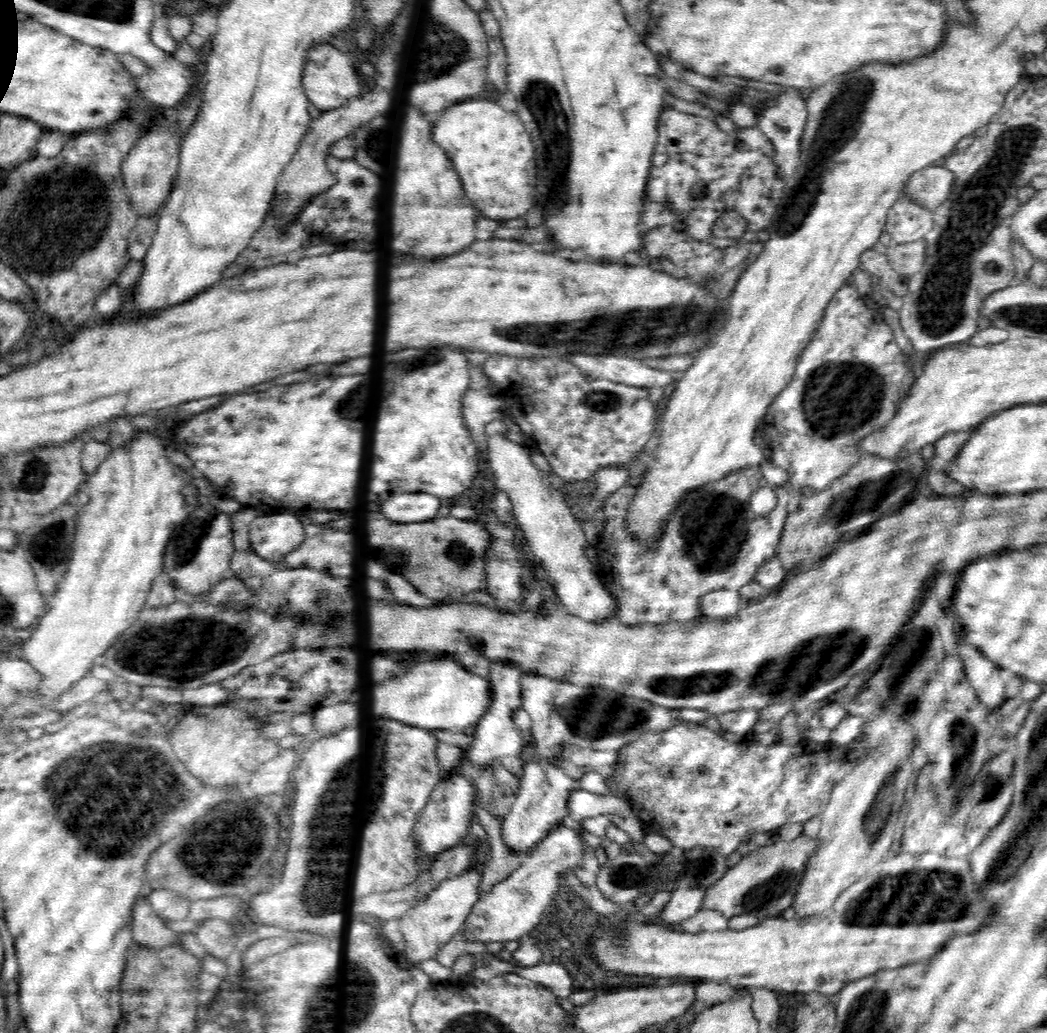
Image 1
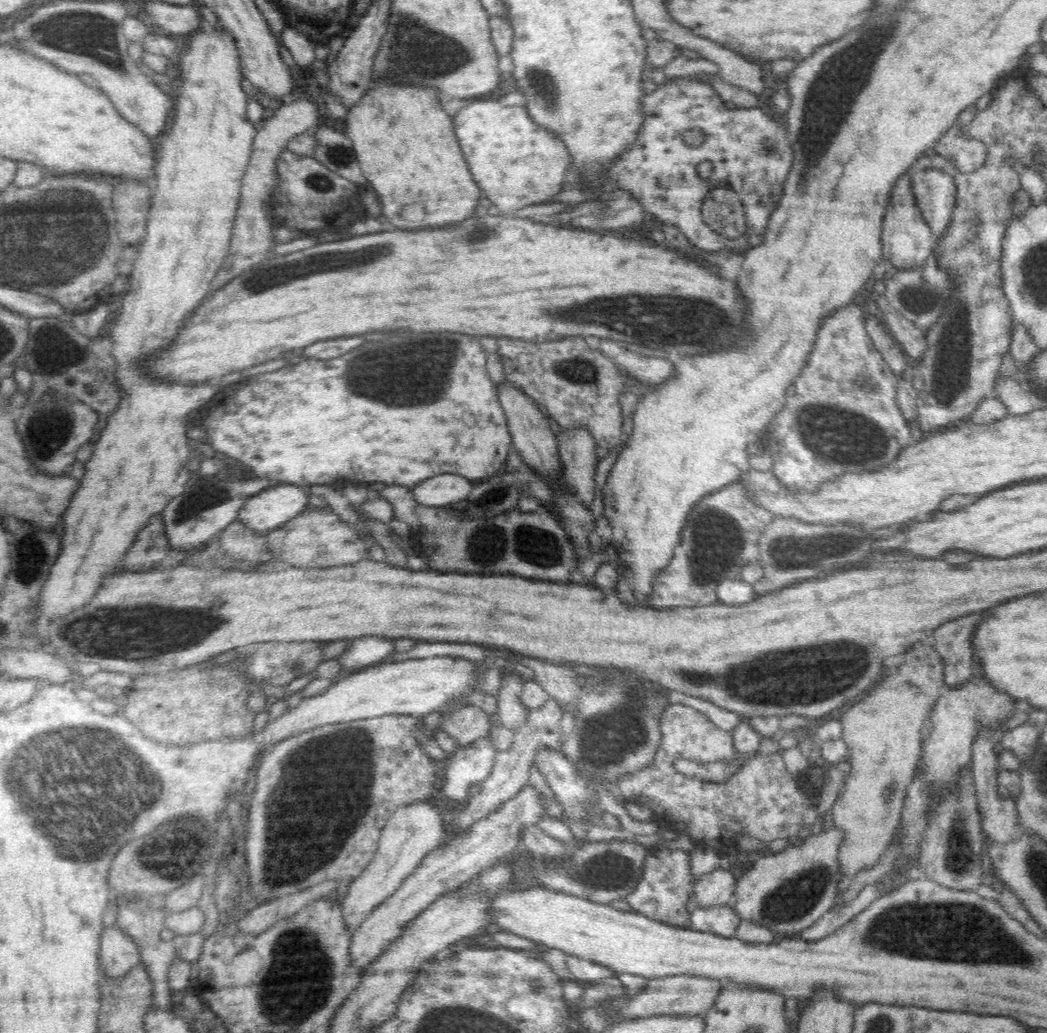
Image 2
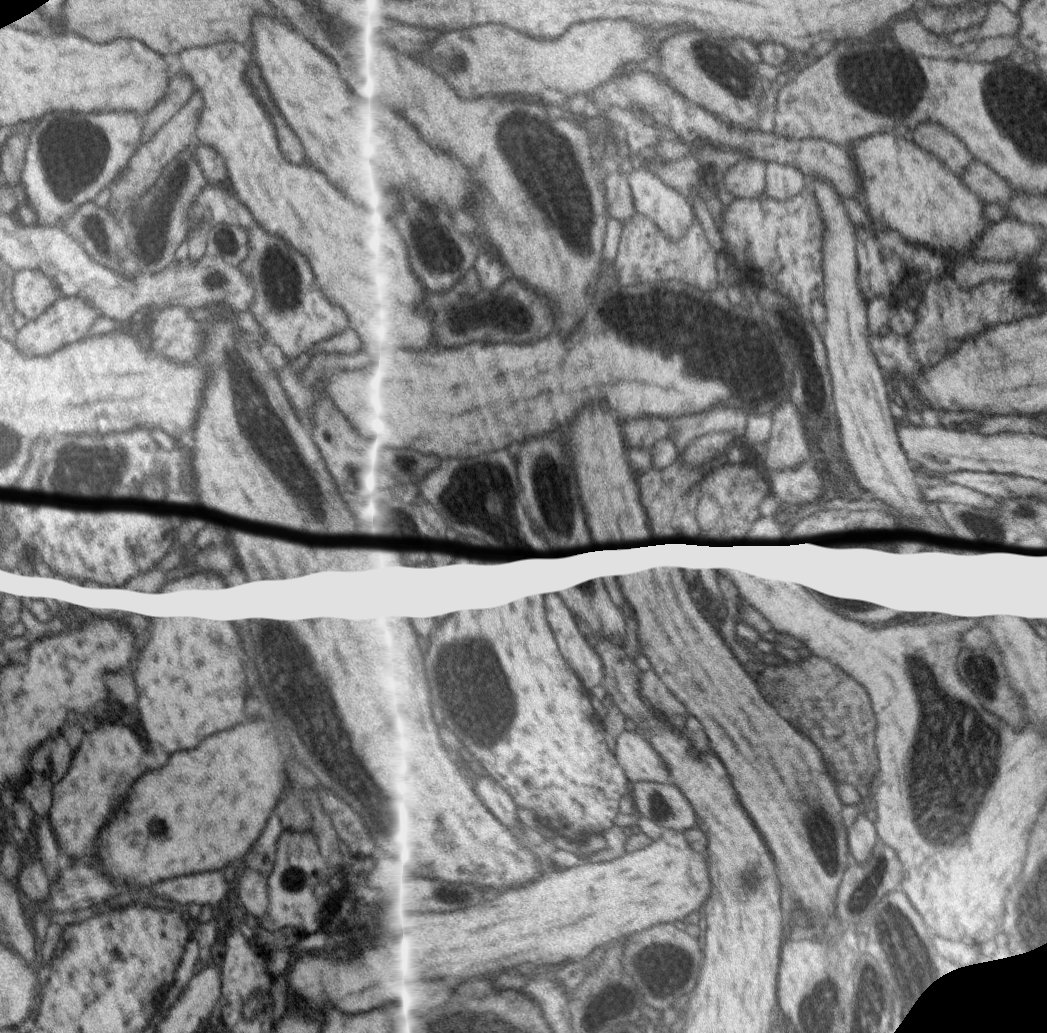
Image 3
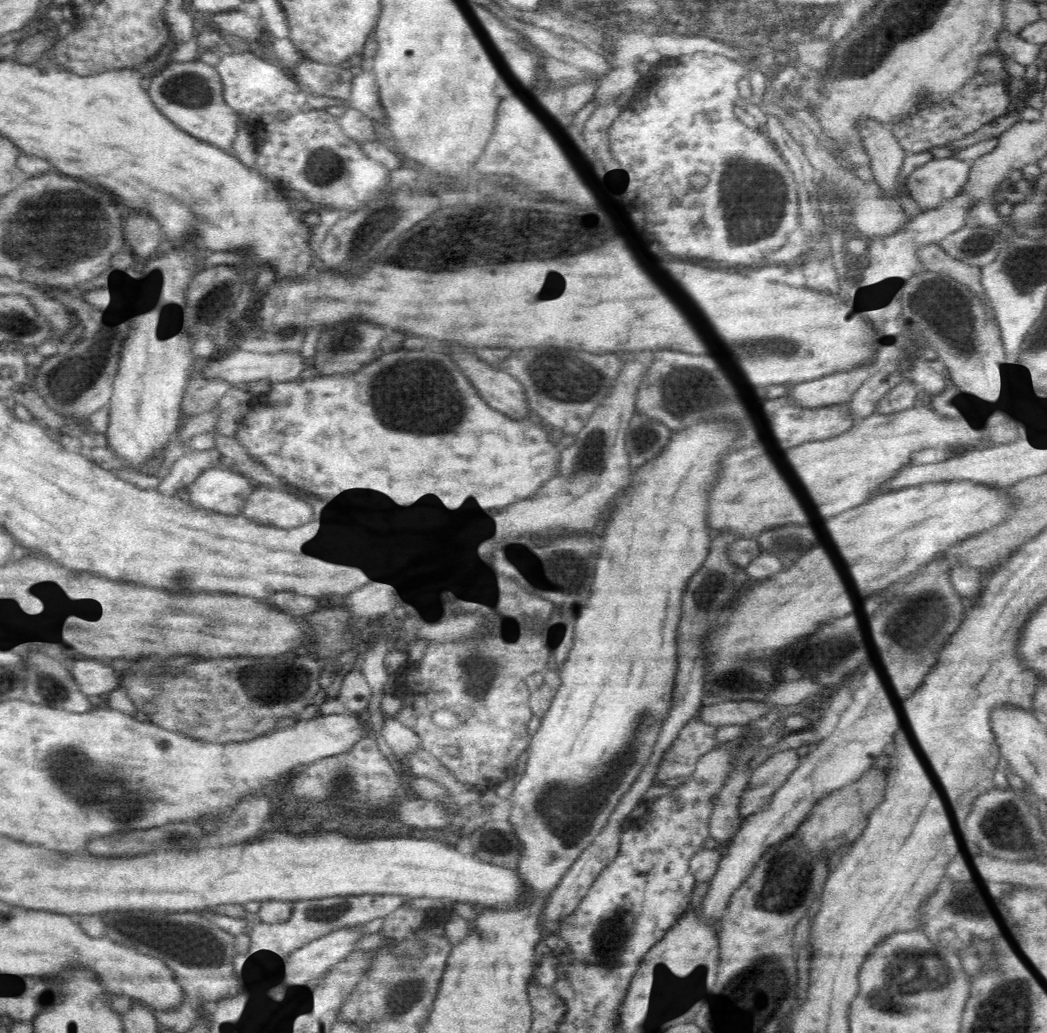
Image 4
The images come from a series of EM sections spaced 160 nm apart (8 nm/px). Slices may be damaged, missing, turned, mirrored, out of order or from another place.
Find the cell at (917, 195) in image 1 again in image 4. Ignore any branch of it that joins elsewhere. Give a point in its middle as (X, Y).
(940, 180)

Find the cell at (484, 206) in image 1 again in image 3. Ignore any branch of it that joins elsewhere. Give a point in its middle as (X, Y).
(190, 682)

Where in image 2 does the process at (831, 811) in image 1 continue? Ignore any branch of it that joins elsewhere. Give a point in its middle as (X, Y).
(884, 734)

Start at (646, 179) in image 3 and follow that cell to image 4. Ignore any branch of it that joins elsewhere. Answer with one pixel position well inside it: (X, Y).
(633, 903)

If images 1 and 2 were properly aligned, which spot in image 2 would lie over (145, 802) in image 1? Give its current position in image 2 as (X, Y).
(116, 796)

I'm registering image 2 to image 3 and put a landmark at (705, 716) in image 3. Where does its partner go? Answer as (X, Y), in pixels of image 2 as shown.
(279, 582)

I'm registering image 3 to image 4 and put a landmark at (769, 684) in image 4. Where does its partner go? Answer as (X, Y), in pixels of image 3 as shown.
(593, 199)

